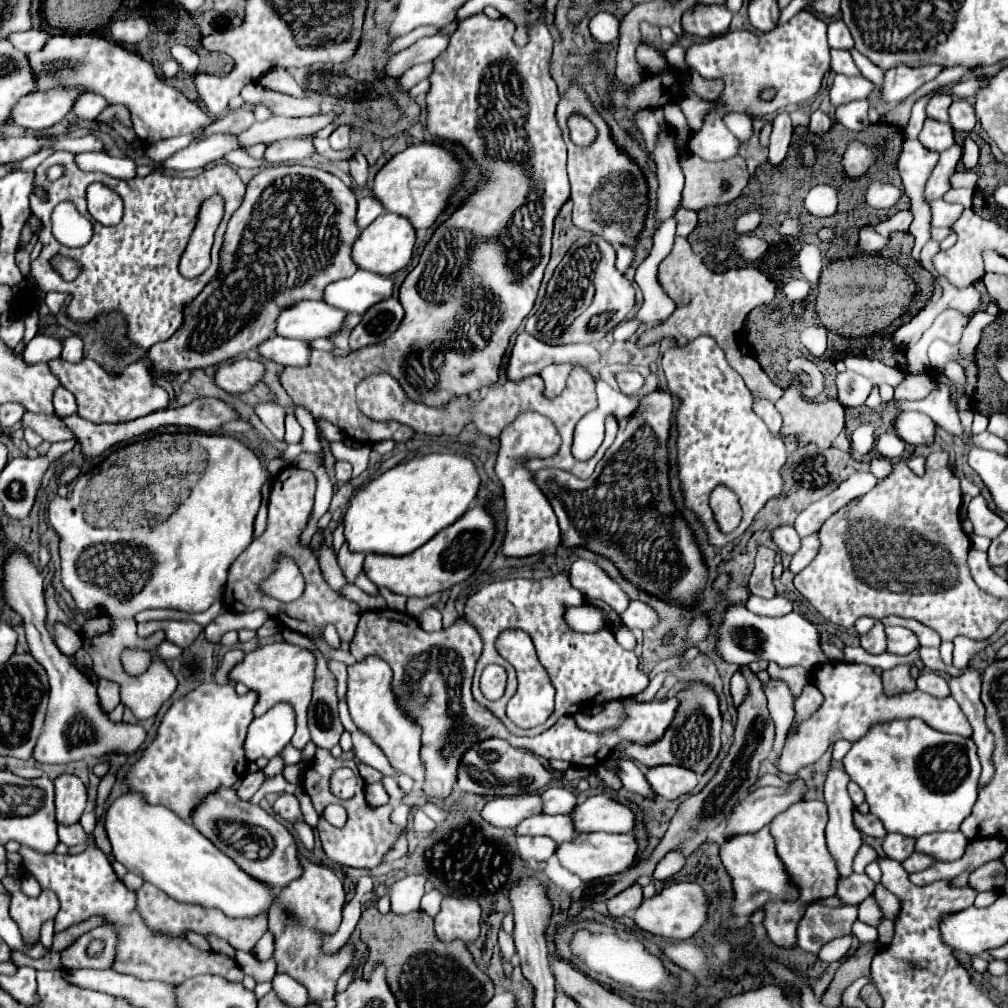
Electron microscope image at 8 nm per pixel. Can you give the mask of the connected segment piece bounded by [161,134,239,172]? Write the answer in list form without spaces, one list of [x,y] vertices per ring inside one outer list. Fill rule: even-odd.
[[[213,134],[193,140],[187,148],[175,152],[165,162],[161,162],[163,168],[185,172],[185,170],[199,170],[207,164],[219,160],[229,150],[237,150],[235,136],[233,134]]]

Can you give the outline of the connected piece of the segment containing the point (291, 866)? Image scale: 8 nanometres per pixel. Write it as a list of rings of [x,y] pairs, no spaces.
[[[233,788],[209,794],[207,800],[195,812],[195,818],[191,818],[191,822],[233,862],[237,862],[243,870],[247,870],[247,874],[263,878],[263,882],[271,882],[271,886],[275,888],[285,888],[289,882],[297,880],[299,874],[303,874],[297,840],[285,828],[285,824],[277,822],[271,814],[267,814],[259,806],[239,802],[235,798]]]

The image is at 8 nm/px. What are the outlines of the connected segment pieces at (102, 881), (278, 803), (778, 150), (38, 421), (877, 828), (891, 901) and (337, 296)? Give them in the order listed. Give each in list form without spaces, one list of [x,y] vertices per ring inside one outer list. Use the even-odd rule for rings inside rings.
[[[21,846],[19,854],[23,858],[21,870],[25,876],[33,876],[43,890],[53,890],[61,902],[61,908],[55,916],[54,931],[61,932],[63,928],[81,924],[93,916],[101,916],[105,924],[117,930],[117,948],[115,948],[115,962],[119,974],[131,974],[141,980],[165,980],[165,984],[183,984],[187,978],[213,974],[221,976],[227,982],[242,982],[245,974],[233,960],[217,954],[217,952],[201,952],[199,948],[191,946],[187,940],[169,938],[163,932],[151,932],[143,926],[143,920],[135,912],[135,892],[127,890],[125,884],[117,878],[111,864],[107,862],[105,854],[89,846],[81,854],[39,854],[31,848]]]
[[[283,794],[275,800],[273,804],[273,810],[275,814],[279,814],[281,818],[285,818],[287,822],[297,822],[297,820],[303,820],[301,816],[301,808],[299,808],[299,800],[295,794]]]
[[[787,112],[777,114],[777,118],[773,120],[773,132],[771,132],[771,140],[769,140],[769,164],[771,166],[779,166],[789,150],[789,142],[791,142],[791,120]]]
[[[25,412],[25,420],[21,420],[21,426],[23,428],[33,428],[47,442],[59,442],[59,440],[75,438],[71,434],[71,430],[67,430],[67,426],[57,416]]]
[[[853,808],[853,822],[855,822],[855,828],[865,836],[885,838],[885,834],[887,834],[883,830],[883,824],[879,822],[879,818],[875,818],[873,814],[861,814],[857,808]]]
[[[881,884],[875,886],[873,898],[875,898],[875,902],[879,904],[881,912],[885,914],[885,918],[893,918],[893,916],[897,914],[897,910],[899,910],[899,900],[897,900],[887,888],[883,888]]]
[[[357,270],[351,278],[331,282],[323,292],[323,302],[347,314],[363,314],[375,302],[389,298],[393,282],[387,276]]]

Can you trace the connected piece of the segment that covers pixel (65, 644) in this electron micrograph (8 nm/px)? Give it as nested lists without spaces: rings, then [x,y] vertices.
[[[55,622],[55,630],[53,630],[53,640],[57,644],[57,648],[67,654],[67,656],[75,656],[75,652],[83,646],[83,640],[81,636],[69,628],[67,624],[63,622]]]

